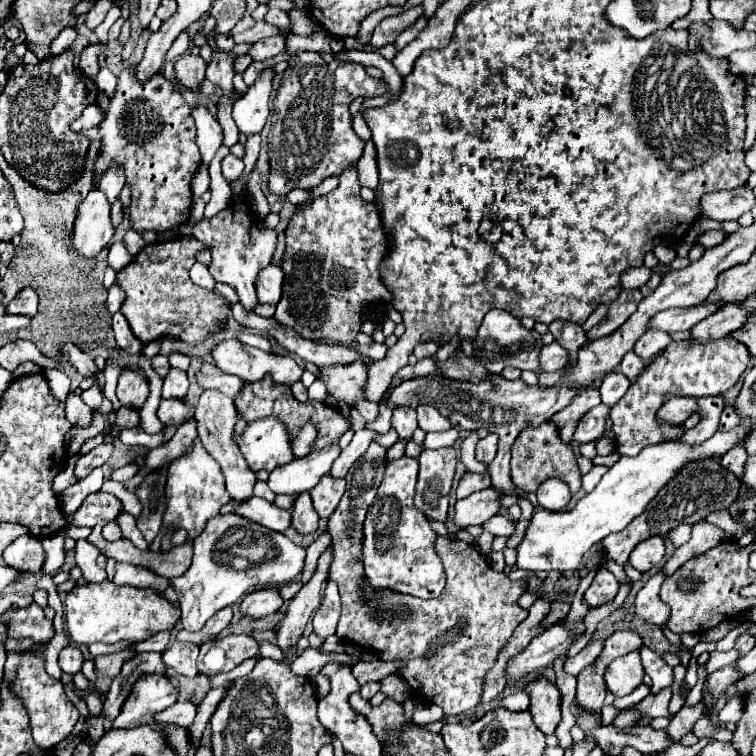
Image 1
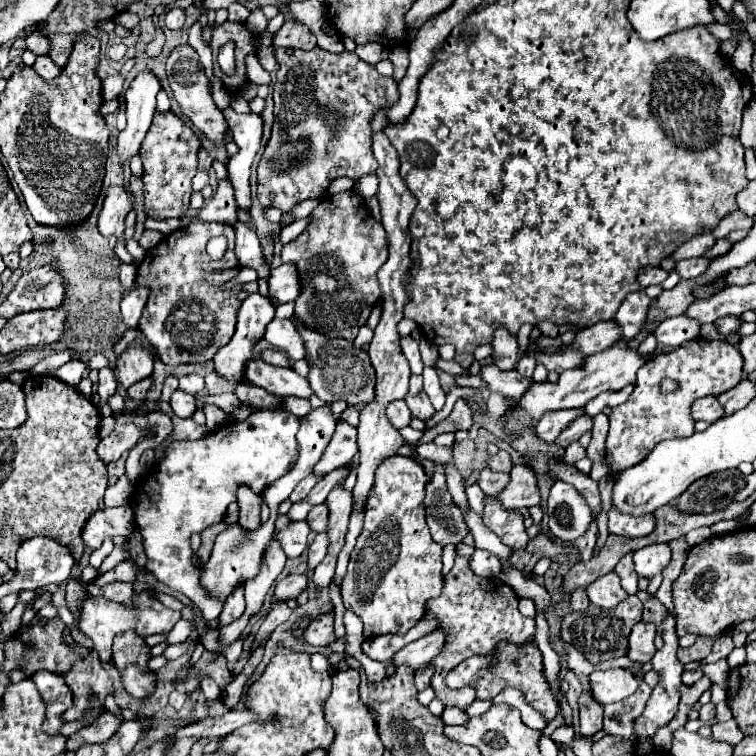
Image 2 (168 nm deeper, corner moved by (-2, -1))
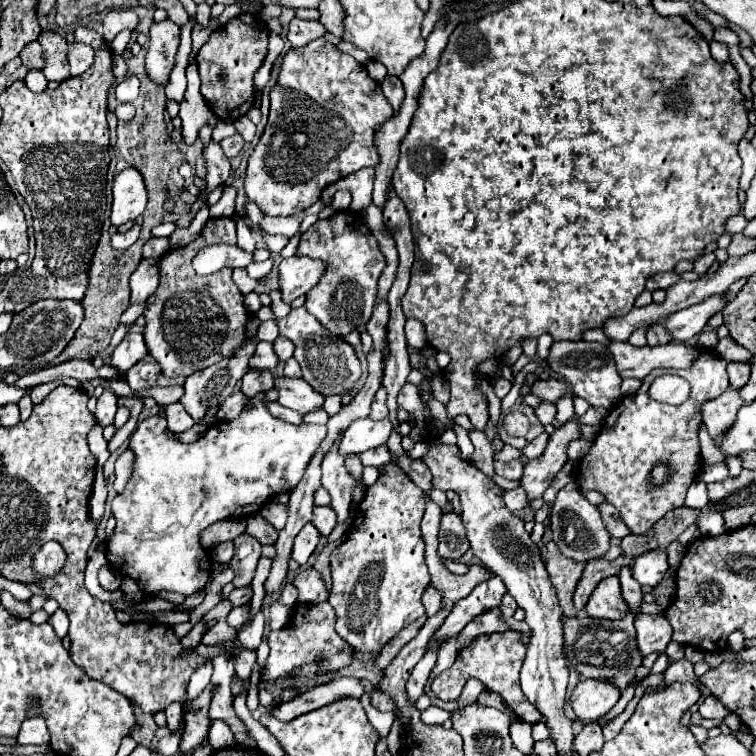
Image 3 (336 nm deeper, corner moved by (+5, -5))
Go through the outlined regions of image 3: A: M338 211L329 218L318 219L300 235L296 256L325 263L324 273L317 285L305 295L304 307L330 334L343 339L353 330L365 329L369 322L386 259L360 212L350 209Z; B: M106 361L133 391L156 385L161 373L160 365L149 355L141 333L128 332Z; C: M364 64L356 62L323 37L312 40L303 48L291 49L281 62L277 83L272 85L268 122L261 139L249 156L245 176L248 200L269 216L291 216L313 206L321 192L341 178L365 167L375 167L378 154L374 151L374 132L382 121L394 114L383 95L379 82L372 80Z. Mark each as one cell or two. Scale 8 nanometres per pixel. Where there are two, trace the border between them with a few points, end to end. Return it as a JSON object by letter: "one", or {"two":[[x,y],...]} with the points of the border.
{"A":"one","B":{"two":[[148,355],[137,361],[122,375]]},"C":"one"}

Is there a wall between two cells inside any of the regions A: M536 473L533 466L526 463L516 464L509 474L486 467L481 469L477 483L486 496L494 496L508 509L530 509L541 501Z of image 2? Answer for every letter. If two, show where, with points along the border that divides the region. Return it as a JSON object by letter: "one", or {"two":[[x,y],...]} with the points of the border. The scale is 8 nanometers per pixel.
{"A":{"two":[[510,473],[509,481],[503,490],[494,496]]}}

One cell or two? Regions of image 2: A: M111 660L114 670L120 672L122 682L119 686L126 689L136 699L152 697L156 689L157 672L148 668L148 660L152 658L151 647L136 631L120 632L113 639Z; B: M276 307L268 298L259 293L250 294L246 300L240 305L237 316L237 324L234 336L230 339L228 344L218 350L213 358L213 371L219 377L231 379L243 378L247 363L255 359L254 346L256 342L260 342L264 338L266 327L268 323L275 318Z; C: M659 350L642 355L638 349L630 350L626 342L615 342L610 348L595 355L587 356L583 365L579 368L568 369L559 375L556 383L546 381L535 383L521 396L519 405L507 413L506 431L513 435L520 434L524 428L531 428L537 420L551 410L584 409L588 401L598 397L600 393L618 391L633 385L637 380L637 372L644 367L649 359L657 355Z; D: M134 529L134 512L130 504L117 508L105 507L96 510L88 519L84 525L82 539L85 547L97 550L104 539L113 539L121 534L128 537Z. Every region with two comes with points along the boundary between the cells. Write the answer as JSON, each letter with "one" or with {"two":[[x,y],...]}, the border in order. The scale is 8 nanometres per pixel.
{"A":"one","B":"one","C":"one","D":"one"}

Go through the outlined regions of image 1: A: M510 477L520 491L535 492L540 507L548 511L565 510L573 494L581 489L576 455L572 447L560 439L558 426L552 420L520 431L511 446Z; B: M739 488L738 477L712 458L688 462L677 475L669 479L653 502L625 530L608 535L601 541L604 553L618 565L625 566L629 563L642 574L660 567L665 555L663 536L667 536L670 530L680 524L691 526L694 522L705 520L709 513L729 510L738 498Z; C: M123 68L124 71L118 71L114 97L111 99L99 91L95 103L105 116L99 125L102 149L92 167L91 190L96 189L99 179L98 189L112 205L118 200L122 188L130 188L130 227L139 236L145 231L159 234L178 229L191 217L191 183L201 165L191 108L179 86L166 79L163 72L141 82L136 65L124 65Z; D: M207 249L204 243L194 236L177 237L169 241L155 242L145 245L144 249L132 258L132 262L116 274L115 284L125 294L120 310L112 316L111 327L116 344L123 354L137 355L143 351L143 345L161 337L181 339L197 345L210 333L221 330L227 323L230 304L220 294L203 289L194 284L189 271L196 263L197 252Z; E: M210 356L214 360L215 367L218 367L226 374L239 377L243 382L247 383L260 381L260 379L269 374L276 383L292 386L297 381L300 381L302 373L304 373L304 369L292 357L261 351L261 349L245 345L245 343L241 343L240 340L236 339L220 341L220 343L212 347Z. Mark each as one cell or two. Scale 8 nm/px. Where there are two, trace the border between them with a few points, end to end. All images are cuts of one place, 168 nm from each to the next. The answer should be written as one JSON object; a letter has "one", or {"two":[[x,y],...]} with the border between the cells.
{"A":{"two":[[535,491],[547,478],[557,477],[573,493]]},"B":{"two":[[662,536],[656,534],[641,540],[629,552],[629,562]]},"C":{"two":[[100,179],[114,165],[122,169],[125,185]]},"D":{"two":[[118,310],[126,319],[133,334],[143,344]]},"E":"one"}

